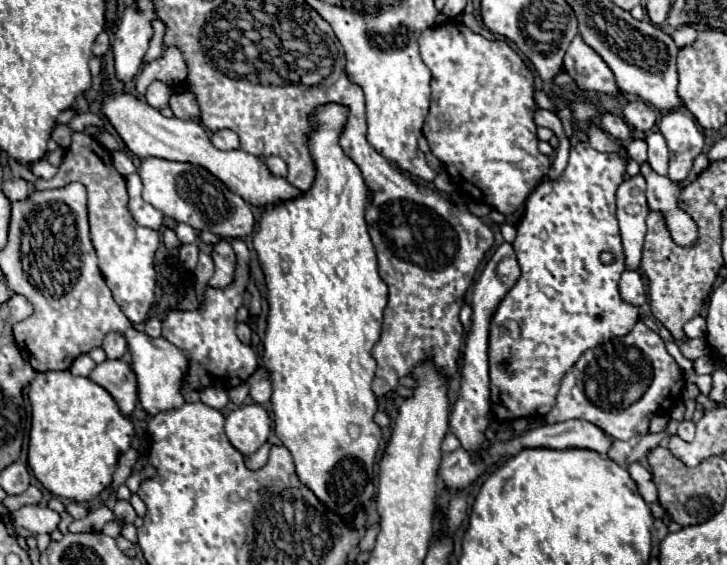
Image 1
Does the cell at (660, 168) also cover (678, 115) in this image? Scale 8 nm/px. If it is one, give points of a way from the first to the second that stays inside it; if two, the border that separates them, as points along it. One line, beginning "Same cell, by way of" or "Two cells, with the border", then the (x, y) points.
Two cells, with the border (656, 129), (659, 132), (661, 132), (661, 134), (663, 134), (663, 136), (665, 137), (667, 148), (669, 149), (670, 162), (668, 175)

